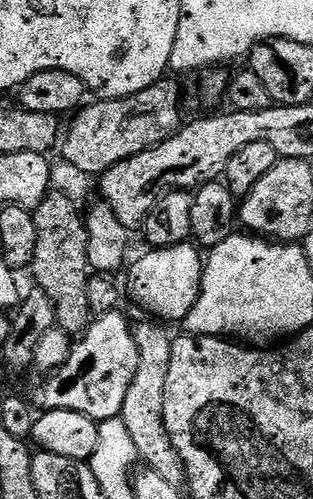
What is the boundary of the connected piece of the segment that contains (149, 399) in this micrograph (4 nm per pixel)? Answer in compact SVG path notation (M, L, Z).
M146 319L143 325L133 326L134 338L140 351L140 363L136 379L128 389L128 399L124 399L122 408L122 422L132 434L132 441L136 443L136 451L143 466L155 469L164 479L175 483L184 477L182 460L170 442L170 433L166 429L166 412L164 411L164 387L168 379L168 367L172 363L171 334L166 334L161 324Z

